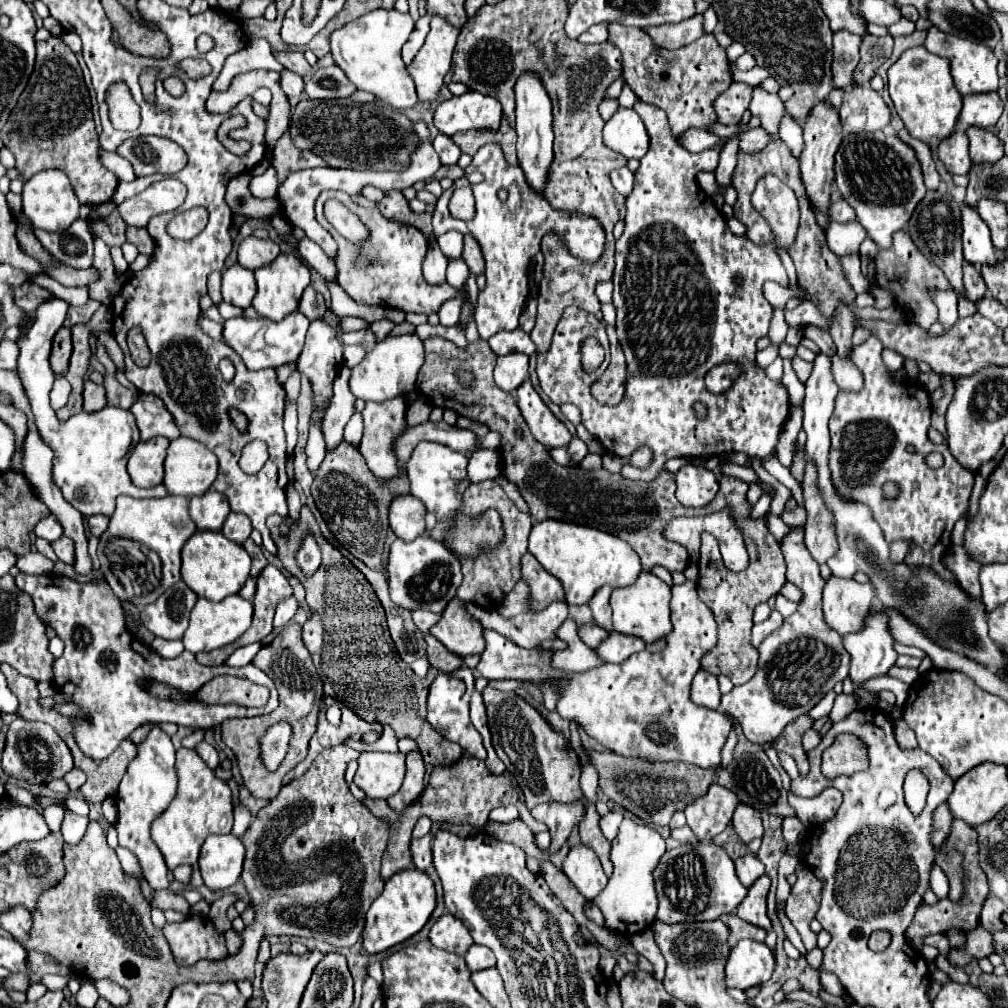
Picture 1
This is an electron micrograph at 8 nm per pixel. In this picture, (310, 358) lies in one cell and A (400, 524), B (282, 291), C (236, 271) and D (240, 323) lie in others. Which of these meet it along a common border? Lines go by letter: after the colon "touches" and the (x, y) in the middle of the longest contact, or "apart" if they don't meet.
A: apart
B: apart
C: apart
D: touches (301, 350)

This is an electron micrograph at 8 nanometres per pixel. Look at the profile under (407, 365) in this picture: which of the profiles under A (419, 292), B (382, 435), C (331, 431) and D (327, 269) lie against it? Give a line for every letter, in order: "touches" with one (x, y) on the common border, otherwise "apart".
A: apart
B: touches (384, 400)
C: touches (349, 386)
D: apart

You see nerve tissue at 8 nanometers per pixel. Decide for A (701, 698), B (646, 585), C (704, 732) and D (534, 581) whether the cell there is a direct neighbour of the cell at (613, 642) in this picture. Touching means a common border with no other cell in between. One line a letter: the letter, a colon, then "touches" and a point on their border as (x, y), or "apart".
A: apart
B: touches (630, 634)
C: touches (625, 658)
D: apart

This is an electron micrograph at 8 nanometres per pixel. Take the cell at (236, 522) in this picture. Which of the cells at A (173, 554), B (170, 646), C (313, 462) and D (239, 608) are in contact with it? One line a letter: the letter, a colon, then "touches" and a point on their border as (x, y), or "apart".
A: apart
B: apart
C: apart
D: apart

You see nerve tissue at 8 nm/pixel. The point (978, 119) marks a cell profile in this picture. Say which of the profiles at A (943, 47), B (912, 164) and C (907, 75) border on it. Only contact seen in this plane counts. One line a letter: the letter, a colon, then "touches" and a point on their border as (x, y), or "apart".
A: touches (979, 93)
B: apart
C: touches (960, 108)

